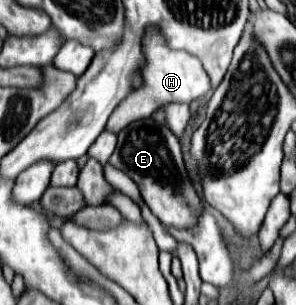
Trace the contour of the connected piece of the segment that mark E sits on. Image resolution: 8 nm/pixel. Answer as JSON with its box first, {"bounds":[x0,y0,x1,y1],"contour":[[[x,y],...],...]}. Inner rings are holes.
{"bounds":[108,119,204,229],"contour":[[[152,119],[130,123],[118,133],[118,147],[108,163],[124,171],[138,185],[144,203],[164,227],[192,229],[198,223],[200,213],[204,211],[204,201],[194,189],[192,179],[186,171],[180,141],[168,127],[154,125]]]}

